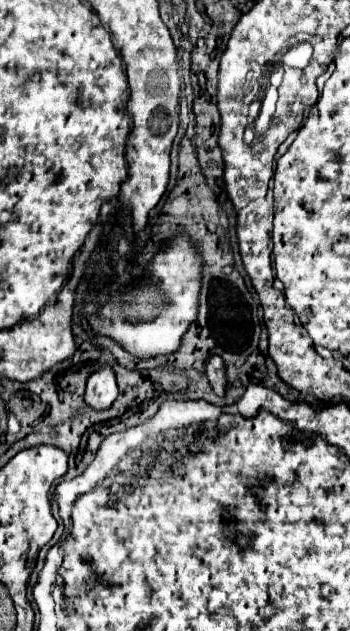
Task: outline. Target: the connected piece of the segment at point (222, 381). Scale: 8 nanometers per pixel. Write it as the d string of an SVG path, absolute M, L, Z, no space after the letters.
M213 356L211 360L207 360L207 366L205 366L205 372L207 372L207 378L215 390L217 396L225 396L225 386L227 386L227 376L225 376L225 362L221 356Z

